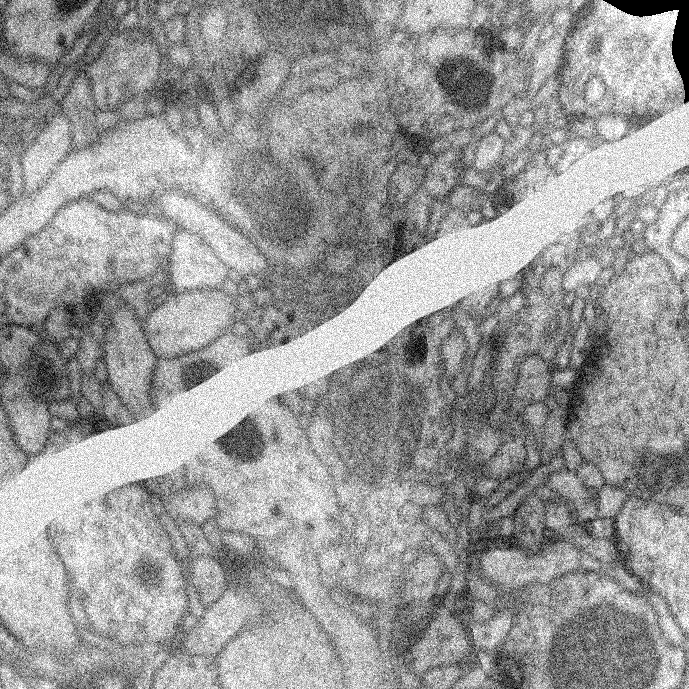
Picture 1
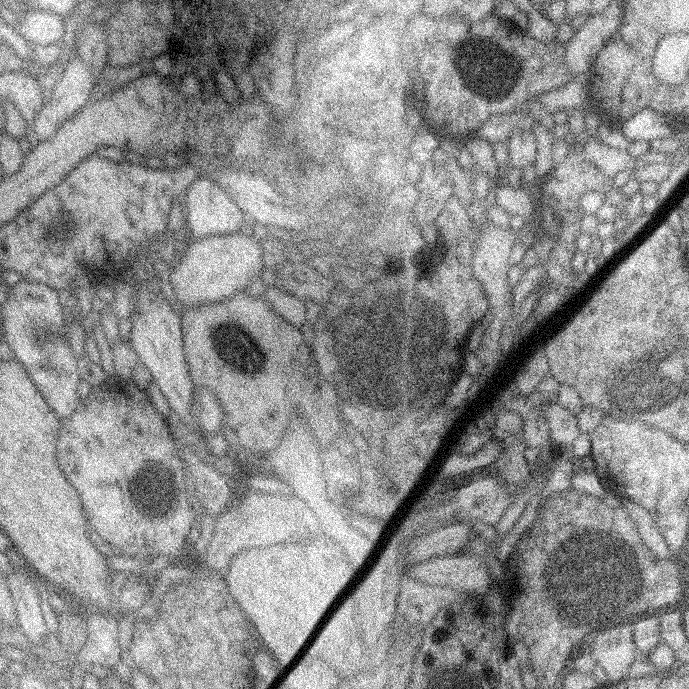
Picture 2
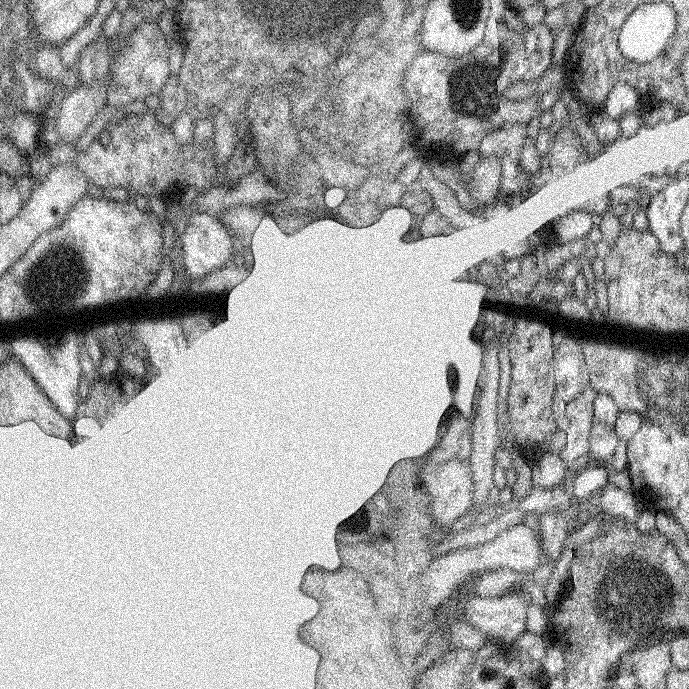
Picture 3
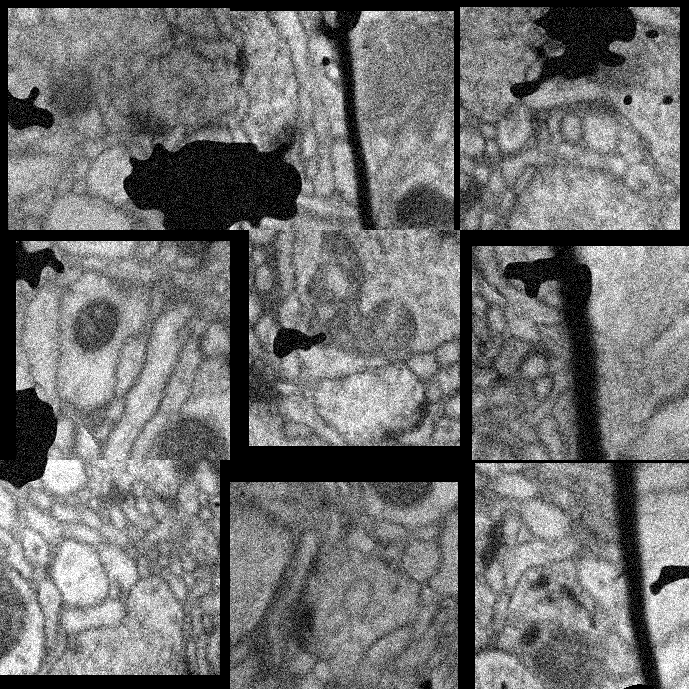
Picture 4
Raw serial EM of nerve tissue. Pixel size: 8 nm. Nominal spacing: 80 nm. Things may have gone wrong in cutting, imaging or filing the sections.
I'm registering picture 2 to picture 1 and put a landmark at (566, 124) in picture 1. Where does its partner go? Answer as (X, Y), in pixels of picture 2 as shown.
(601, 121)

